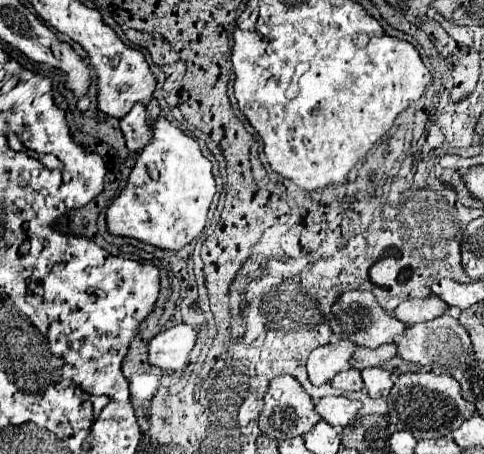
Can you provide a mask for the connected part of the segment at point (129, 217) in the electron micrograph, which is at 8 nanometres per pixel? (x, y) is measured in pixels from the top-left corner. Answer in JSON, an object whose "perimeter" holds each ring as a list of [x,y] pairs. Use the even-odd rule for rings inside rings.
{"perimeter":[[[167,119],[151,121],[151,129],[153,139],[151,135],[123,135],[127,149],[139,151],[139,155],[125,189],[105,213],[107,231],[115,237],[139,239],[157,249],[179,251],[189,245],[207,223],[207,211],[215,195],[211,161],[203,157],[193,137],[173,127]]]}

